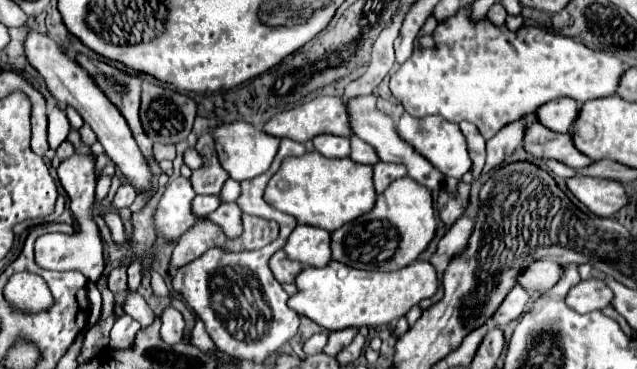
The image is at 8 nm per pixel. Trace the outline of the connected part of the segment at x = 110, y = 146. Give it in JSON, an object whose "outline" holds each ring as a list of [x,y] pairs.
{"outline":[[[30,33],[26,37],[26,55],[30,59],[30,63],[36,67],[36,71],[46,79],[46,85],[50,89],[50,93],[54,95],[54,99],[58,103],[66,103],[72,105],[82,119],[92,127],[92,131],[96,133],[98,141],[104,147],[104,153],[112,159],[112,163],[118,167],[118,171],[122,173],[122,179],[126,183],[132,183],[132,187],[136,187],[136,191],[140,195],[150,195],[154,185],[152,185],[152,171],[148,161],[144,159],[144,155],[138,151],[138,145],[132,137],[132,133],[128,131],[128,125],[124,121],[124,117],[120,115],[120,111],[104,97],[104,93],[96,87],[96,83],[92,81],[92,77],[74,61],[70,59],[64,49],[50,37],[44,37],[40,33]]]}

